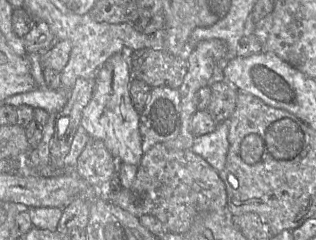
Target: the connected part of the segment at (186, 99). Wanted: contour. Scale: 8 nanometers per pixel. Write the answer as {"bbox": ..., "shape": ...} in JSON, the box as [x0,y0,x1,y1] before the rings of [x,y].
{"bbox":[164,39,227,150],"shape":[[[209,39],[199,42],[188,57],[188,68],[179,88],[181,128],[178,136],[164,144],[165,147],[176,150],[191,149],[195,136],[191,132],[191,119],[197,111],[197,92],[205,86],[210,86],[214,80],[225,80],[223,69],[226,65],[227,44],[220,39]]]}

